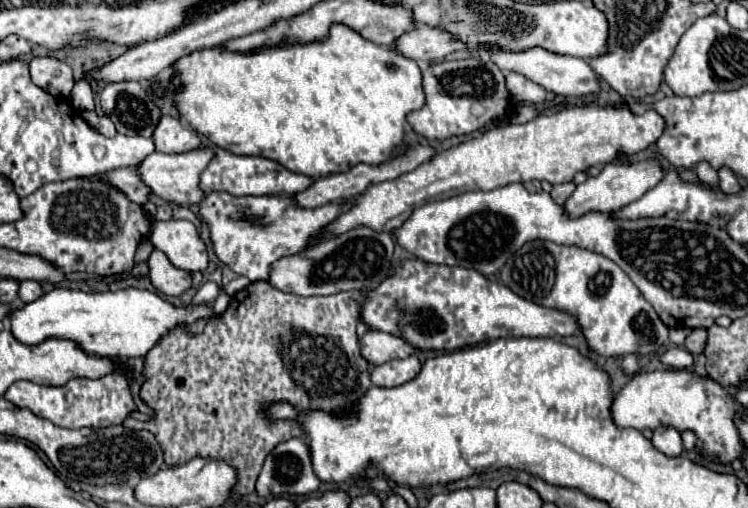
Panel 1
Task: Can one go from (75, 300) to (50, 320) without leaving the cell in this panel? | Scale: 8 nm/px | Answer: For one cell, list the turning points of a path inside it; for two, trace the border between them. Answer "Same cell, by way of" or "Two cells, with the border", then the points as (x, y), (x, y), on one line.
Same cell, by way of (59, 307)

